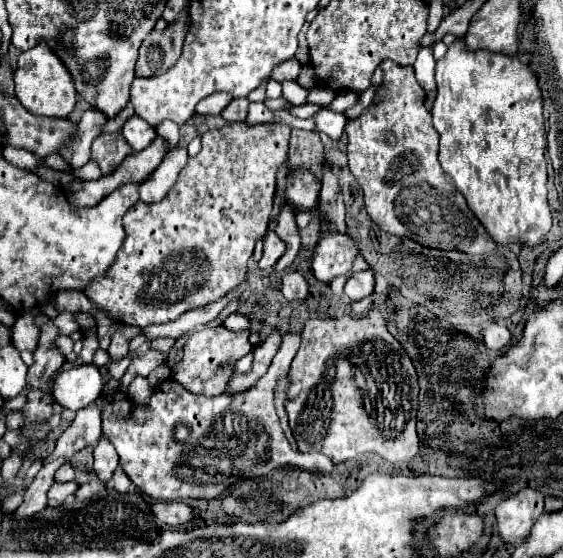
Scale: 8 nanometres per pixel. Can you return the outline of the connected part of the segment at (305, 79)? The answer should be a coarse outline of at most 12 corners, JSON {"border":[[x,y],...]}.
{"border":[[312,64],[302,66],[298,82],[310,90],[316,86]]}

